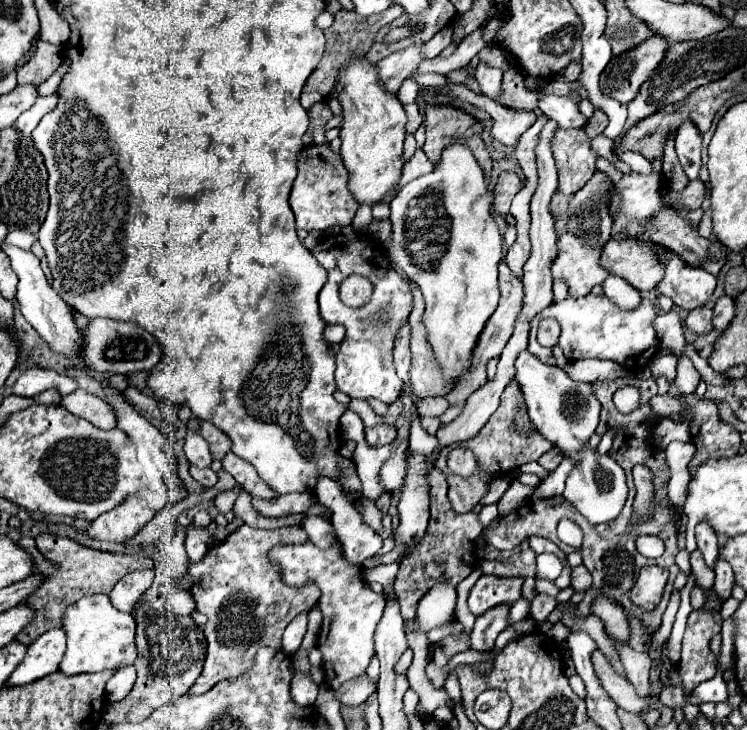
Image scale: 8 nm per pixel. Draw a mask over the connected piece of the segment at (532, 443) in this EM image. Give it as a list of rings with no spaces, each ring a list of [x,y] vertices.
[[[510,382],[502,392],[498,410],[490,416],[490,420],[484,424],[484,428],[474,438],[460,444],[464,448],[470,448],[476,454],[476,458],[480,458],[480,466],[488,474],[512,472],[514,468],[518,468],[518,466],[522,466],[526,462],[536,462],[544,452],[548,452],[552,448],[552,444],[540,434],[530,434],[530,436],[516,434],[516,430],[514,430],[514,414],[516,414],[516,408],[520,408],[520,406],[524,406],[524,398],[520,396],[520,386],[516,382]]]

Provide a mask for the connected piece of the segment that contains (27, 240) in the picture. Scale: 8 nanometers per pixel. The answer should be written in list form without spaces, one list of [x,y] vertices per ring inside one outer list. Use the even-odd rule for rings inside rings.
[[[16,230],[16,232],[10,232],[10,234],[6,236],[4,244],[12,244],[12,246],[18,246],[18,248],[22,248],[22,250],[30,250],[30,246],[32,246],[34,240],[36,240],[34,234],[28,234],[28,232],[24,232],[24,230]]]

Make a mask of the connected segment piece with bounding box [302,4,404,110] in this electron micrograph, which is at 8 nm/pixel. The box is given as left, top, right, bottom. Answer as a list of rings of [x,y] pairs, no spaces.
[[[392,4],[390,8],[386,8],[384,12],[374,14],[374,16],[360,16],[360,14],[356,14],[356,12],[348,12],[348,10],[342,8],[342,10],[336,14],[334,24],[324,30],[326,52],[324,52],[324,56],[322,56],[318,68],[310,74],[310,78],[308,78],[306,86],[304,86],[302,106],[304,106],[306,110],[310,110],[314,104],[326,102],[326,98],[318,98],[318,94],[320,94],[320,96],[330,96],[330,92],[332,92],[332,88],[334,88],[334,78],[336,78],[336,72],[340,70],[340,66],[346,64],[346,60],[352,58],[352,56],[362,56],[362,54],[366,54],[366,52],[370,50],[370,46],[374,44],[376,32],[378,32],[382,26],[390,24],[392,20],[396,20],[400,14],[404,14],[404,8],[402,8],[400,4]]]

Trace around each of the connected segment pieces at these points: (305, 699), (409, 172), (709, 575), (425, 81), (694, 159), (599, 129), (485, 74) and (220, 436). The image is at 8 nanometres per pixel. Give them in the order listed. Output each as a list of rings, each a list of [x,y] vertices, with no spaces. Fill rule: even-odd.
[[[292,666],[292,672],[294,672],[290,682],[292,700],[300,706],[313,705],[318,696],[319,686],[312,681],[309,674],[298,671],[296,666]]]
[[[416,150],[416,154],[412,156],[412,160],[408,160],[408,162],[404,164],[404,168],[406,168],[406,180],[400,180],[400,182],[398,182],[396,190],[392,192],[392,196],[390,196],[388,200],[384,200],[384,204],[390,204],[390,200],[394,200],[394,196],[400,192],[400,188],[404,188],[410,180],[414,180],[414,178],[430,172],[430,170],[434,168],[434,164],[426,158],[426,154],[424,154],[422,150]]]
[[[694,550],[694,552],[690,554],[690,564],[692,564],[694,576],[696,576],[696,584],[702,586],[702,588],[706,588],[706,590],[712,588],[712,584],[714,584],[714,570],[706,566],[706,562],[704,562],[704,558],[700,556],[698,550]]]
[[[425,73],[415,76],[415,81],[423,87],[443,87],[447,84],[447,77],[438,73]]]
[[[692,122],[682,124],[676,136],[676,152],[690,180],[696,180],[700,172],[700,148],[702,148],[702,136],[696,130],[696,126]]]
[[[594,112],[592,118],[586,122],[586,132],[588,132],[590,138],[594,138],[594,136],[602,134],[607,125],[606,114],[602,114],[602,112]]]
[[[480,62],[480,66],[478,66],[476,72],[474,72],[474,78],[478,80],[480,90],[482,90],[488,98],[498,100],[498,98],[502,96],[502,70],[490,68],[490,66],[486,66],[484,62]]]
[[[200,420],[200,436],[210,444],[210,452],[212,452],[212,458],[216,458],[216,460],[222,460],[224,458],[224,454],[230,450],[230,446],[232,446],[232,442],[230,442],[230,438],[222,432],[222,430],[218,430],[214,424],[210,424],[210,422],[206,422],[206,420]]]

